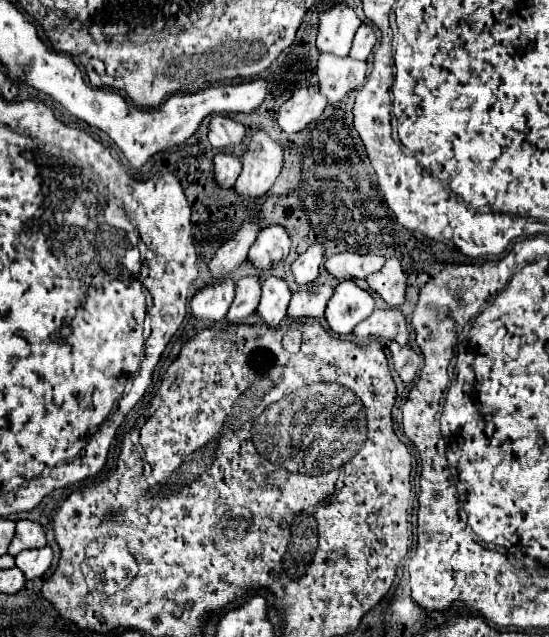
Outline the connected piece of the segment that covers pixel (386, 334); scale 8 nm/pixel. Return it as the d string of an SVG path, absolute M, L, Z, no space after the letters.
M386 308L386 310L374 310L366 320L362 320L356 328L354 334L358 340L376 336L382 340L398 340L398 342L408 342L410 330L406 316L398 308Z

